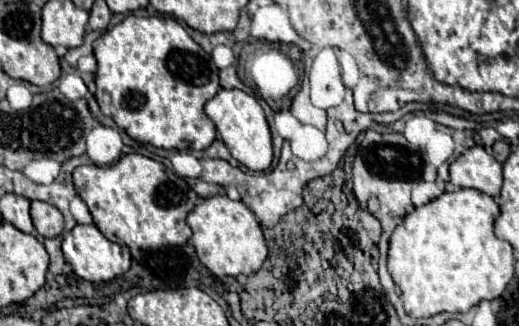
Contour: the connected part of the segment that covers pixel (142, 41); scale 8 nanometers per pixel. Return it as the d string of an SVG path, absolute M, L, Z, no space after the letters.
M127 16L93 42L93 52L97 58L97 104L101 112L111 116L133 140L165 150L205 150L211 146L215 140L215 124L205 116L203 106L219 90L219 68L213 64L211 54L207 54L175 18Z

